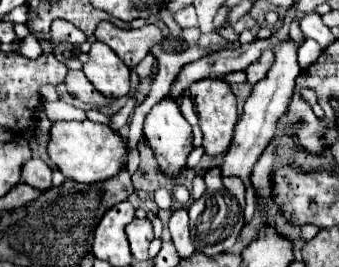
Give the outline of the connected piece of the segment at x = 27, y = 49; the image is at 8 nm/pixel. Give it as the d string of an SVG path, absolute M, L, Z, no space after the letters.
M30 34L22 39L22 44L18 49L18 53L29 59L37 59L42 54L42 49L38 39Z

